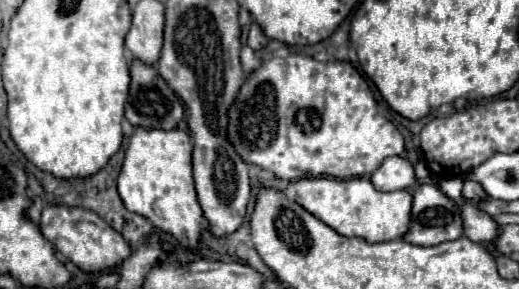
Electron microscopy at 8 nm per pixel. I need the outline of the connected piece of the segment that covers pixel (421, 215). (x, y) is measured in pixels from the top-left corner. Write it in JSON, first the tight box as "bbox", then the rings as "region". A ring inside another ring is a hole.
{"bbox":[404,182,462,246],"region":[[[424,182],[414,190],[410,226],[404,240],[418,246],[436,246],[462,236],[462,218],[450,198],[446,198],[436,182]]]}

